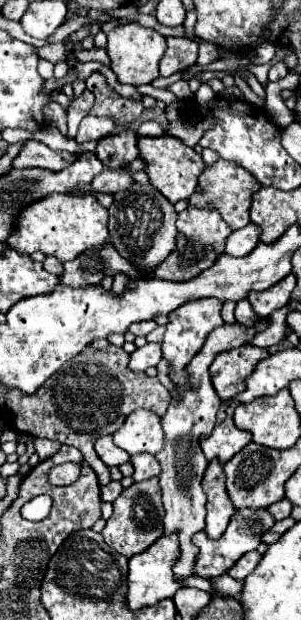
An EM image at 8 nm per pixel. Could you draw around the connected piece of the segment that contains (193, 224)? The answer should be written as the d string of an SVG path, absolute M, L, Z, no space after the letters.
M188 206L184 212L178 214L178 232L182 232L188 240L194 242L196 254L202 254L204 246L212 246L216 252L224 252L224 242L232 230L220 218L216 210L208 208L194 208Z

